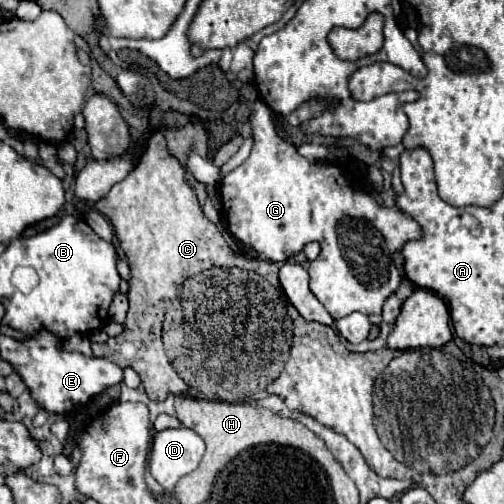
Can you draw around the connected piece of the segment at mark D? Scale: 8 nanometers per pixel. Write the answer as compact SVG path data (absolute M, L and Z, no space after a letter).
M164 429L154 435L148 469L162 487L172 491L180 477L198 467L202 455L204 441L192 429Z

